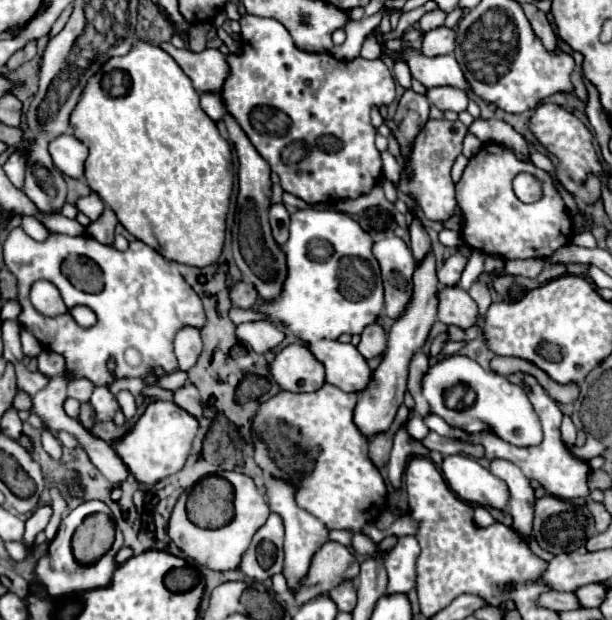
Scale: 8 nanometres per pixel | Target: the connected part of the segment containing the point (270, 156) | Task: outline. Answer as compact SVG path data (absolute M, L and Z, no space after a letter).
M258 16L240 18L242 52L228 54L230 76L222 88L226 110L238 120L254 148L280 176L286 192L306 200L308 204L360 198L368 194L380 180L382 160L374 146L376 128L370 122L370 108L390 104L394 100L394 78L386 64L378 60L336 60L332 54L308 54L292 42L288 30L272 20Z

